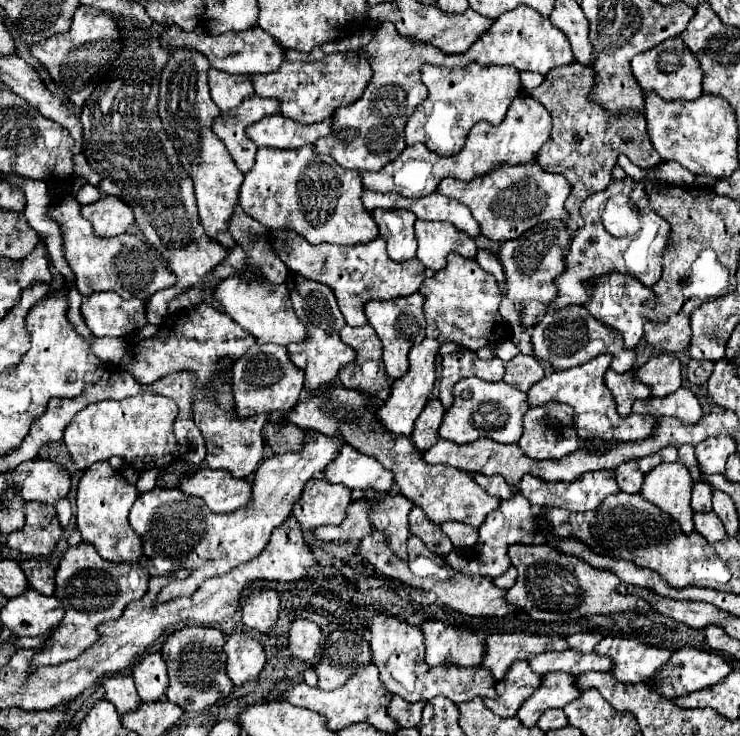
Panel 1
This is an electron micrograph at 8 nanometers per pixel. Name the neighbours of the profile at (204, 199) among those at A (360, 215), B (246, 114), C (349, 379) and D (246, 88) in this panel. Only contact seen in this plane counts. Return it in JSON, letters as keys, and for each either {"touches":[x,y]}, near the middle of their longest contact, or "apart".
{"A":{"touches":[239,187]},"B":{"touches":[224,144]},"C":"apart","D":{"touches":[210,92]}}

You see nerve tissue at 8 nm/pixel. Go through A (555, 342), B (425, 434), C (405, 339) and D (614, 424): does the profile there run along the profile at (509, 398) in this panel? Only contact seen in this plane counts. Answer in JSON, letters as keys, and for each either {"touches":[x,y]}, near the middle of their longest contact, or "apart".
{"A":"apart","B":{"touches":[440,424]},"C":"apart","D":{"touches":[526,400]}}

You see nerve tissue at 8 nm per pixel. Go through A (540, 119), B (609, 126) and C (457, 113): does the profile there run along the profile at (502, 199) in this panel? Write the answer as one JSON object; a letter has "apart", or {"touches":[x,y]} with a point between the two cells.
{"A":{"touches":[482,175]},"B":{"touches":[568,183]},"C":"apart"}

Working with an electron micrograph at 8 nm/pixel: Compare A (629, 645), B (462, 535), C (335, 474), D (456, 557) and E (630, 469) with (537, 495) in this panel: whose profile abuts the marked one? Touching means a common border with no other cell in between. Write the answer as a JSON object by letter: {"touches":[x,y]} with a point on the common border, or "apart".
{"A":"apart","B":"apart","C":"apart","D":{"touches":[527,499]},"E":{"touches":[616,480]}}

